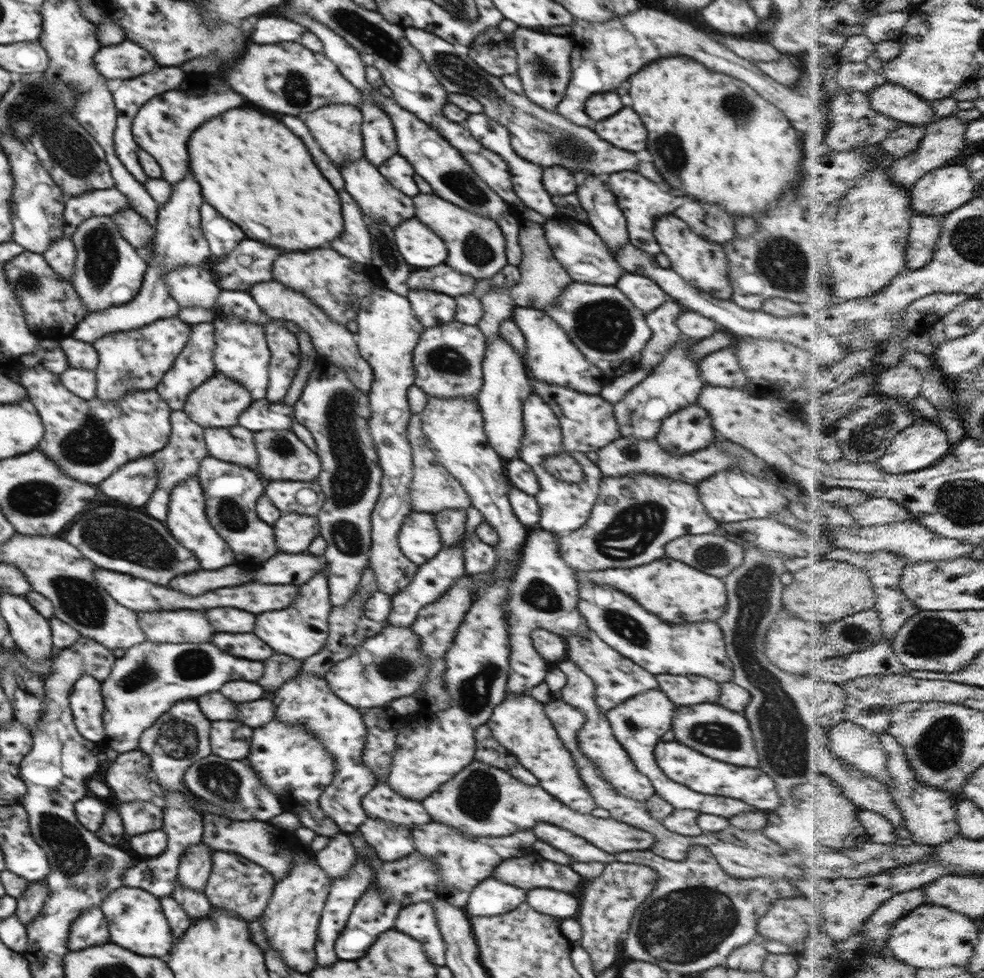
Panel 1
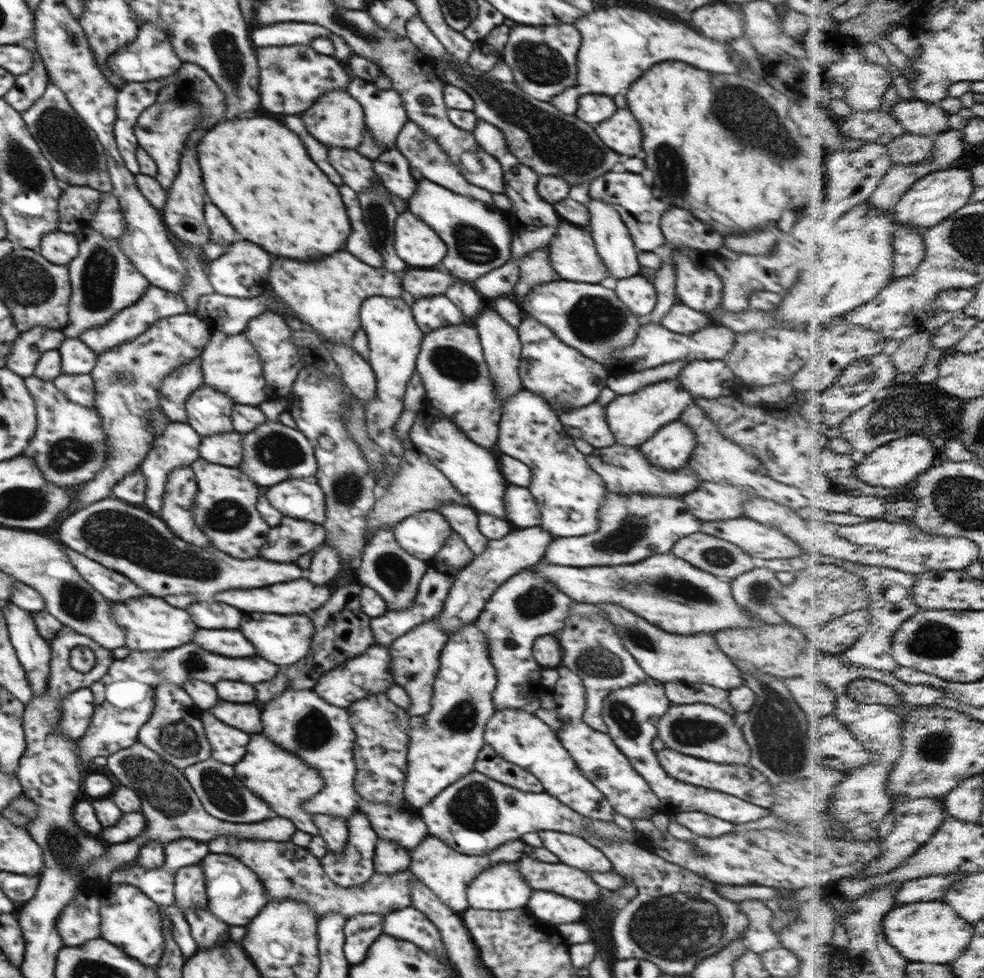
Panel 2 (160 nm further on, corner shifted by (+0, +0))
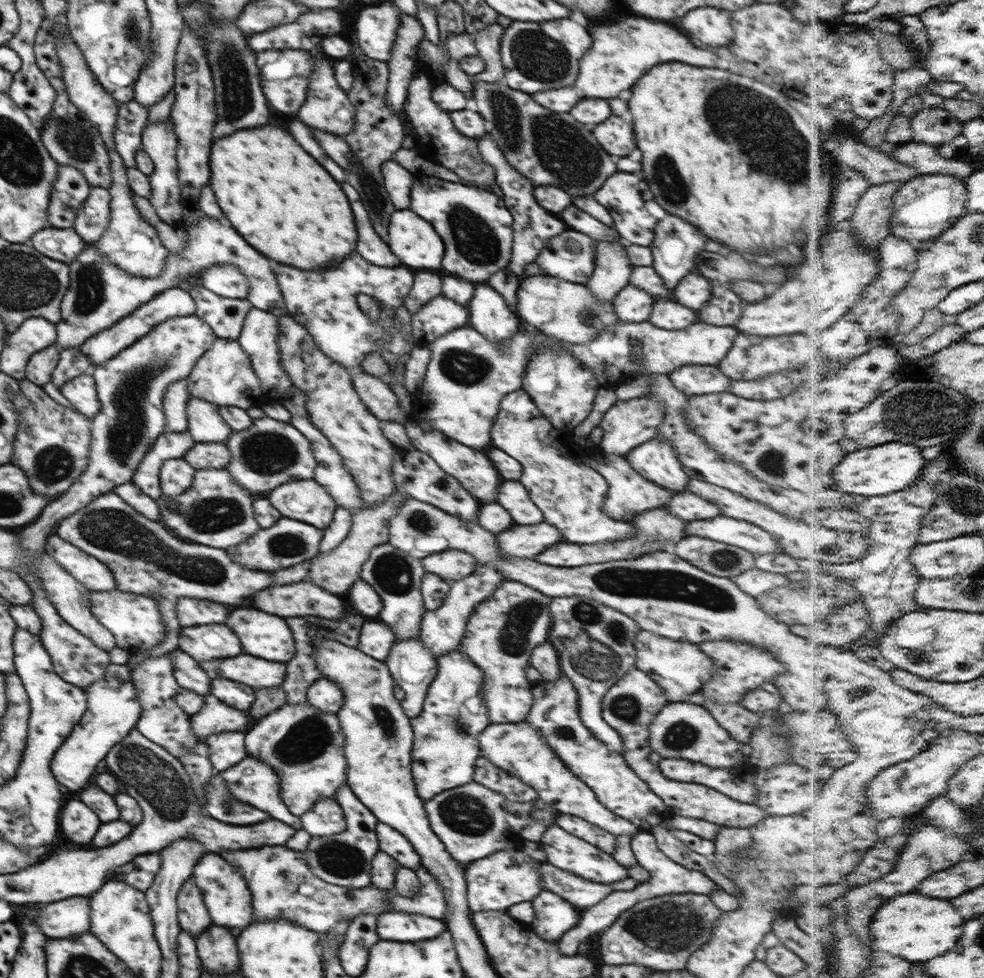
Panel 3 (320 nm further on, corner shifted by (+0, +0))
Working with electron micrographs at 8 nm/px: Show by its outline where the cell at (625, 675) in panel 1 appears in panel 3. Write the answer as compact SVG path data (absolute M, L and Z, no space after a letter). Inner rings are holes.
M581 596L553 597L549 604L552 624L546 641L552 644L559 656L562 674L566 675L575 686L579 702L579 717L582 724L612 752L622 754L623 740L603 718L601 702L608 689L620 680L627 672L635 668L636 651L634 640L639 630L639 624L622 612L614 610L597 600L581 598Z

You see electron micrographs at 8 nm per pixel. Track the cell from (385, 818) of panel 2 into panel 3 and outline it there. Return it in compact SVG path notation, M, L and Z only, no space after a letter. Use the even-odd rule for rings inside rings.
M383 822L377 823L375 831L379 840L380 851L389 854L402 867L414 870L414 868L421 866L420 855L403 834Z

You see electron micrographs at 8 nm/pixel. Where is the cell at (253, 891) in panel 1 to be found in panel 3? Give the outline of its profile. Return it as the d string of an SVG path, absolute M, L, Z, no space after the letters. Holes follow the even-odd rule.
M206 852L193 868L193 881L202 891L203 903L208 909L211 922L231 928L247 927L253 922L252 897L243 873L234 868L219 853Z

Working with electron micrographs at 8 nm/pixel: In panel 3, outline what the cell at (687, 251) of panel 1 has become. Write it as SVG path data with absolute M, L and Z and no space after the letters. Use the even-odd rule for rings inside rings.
M687 274L684 276L684 280L676 286L676 290L672 290L672 292L674 292L674 296L671 296L670 300L699 311L708 305L708 300L712 296L712 284L708 284L708 280L704 276Z

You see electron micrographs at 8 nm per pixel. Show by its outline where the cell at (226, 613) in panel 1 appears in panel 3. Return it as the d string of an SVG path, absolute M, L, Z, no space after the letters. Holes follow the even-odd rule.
M178 597L174 599L177 620L181 627L200 626L200 624L224 624L226 606L214 604L210 600L192 600Z

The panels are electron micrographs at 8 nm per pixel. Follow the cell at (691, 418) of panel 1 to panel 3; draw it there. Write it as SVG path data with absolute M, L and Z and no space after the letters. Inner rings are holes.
M655 437L633 448L624 457L640 476L656 486L676 493L686 490L690 478L667 440Z

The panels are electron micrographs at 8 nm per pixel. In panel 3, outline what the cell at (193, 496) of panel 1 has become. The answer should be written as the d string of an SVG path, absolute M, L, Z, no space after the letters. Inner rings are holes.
M183 458L170 459L162 463L159 474L161 492L170 506L175 503L176 496L182 496L182 493L191 487L194 473L195 468Z

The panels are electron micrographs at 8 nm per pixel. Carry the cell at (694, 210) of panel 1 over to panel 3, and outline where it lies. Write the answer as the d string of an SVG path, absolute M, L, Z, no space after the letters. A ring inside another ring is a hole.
M668 214L664 220L659 220L656 223L655 239L649 246L653 254L651 267L664 280L664 284L670 292L694 268L694 256L698 252L704 251L706 242L708 242L708 238L704 238L702 232L698 232L692 224L686 224L682 218L676 218L676 216Z

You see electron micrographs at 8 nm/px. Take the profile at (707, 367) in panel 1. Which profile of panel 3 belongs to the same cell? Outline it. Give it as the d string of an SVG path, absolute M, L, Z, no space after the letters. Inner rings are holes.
M688 365L673 370L667 377L686 396L729 391L730 380L716 366Z

